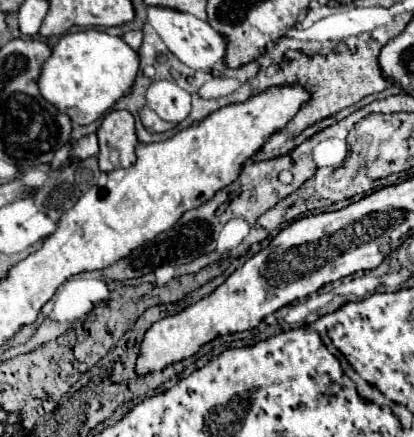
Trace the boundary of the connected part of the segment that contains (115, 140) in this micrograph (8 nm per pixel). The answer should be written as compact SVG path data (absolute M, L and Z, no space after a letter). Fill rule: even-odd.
M128 111L108 113L102 121L102 127L98 129L98 145L98 165L104 173L114 171L116 167L132 165L136 161L138 147L134 117ZM114 159L118 159L118 165L114 163Z

